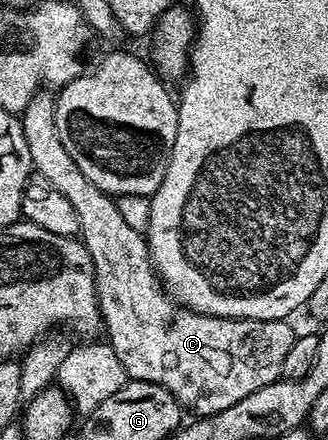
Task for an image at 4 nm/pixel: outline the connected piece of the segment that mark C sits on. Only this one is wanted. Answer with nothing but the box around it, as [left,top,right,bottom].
[19,92,295,416]

